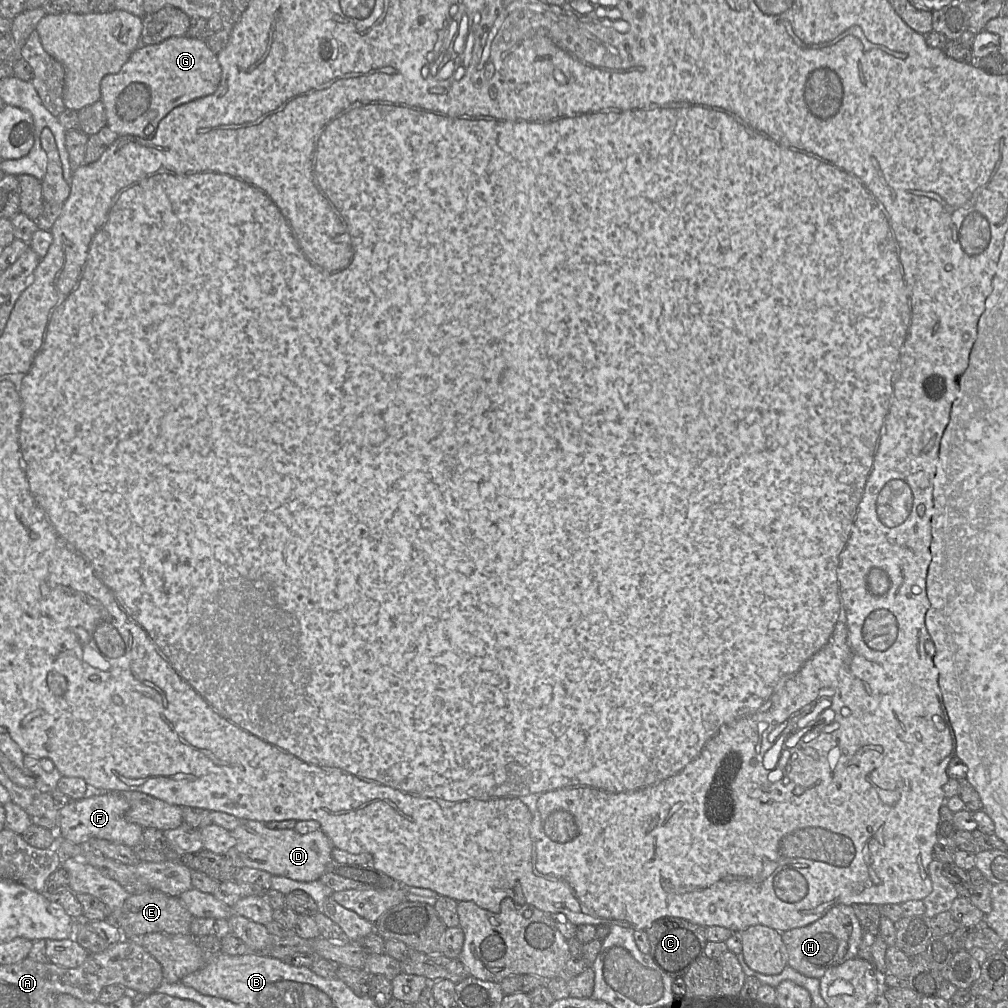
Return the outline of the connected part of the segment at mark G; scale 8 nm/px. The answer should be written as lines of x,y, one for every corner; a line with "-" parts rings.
189,36
171,37
161,43
137,47
120,71
106,75
100,83
107,126
119,136
150,138
159,122
176,107
214,93
221,81
222,69
217,55
205,40

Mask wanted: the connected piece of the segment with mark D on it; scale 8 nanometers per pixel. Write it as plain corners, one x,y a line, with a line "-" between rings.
242,821
230,832
236,844
225,856
238,868
248,867
266,871
272,876
282,876
300,882
319,880
332,862
333,845
329,837
321,830
299,834
294,829
270,829
264,822

